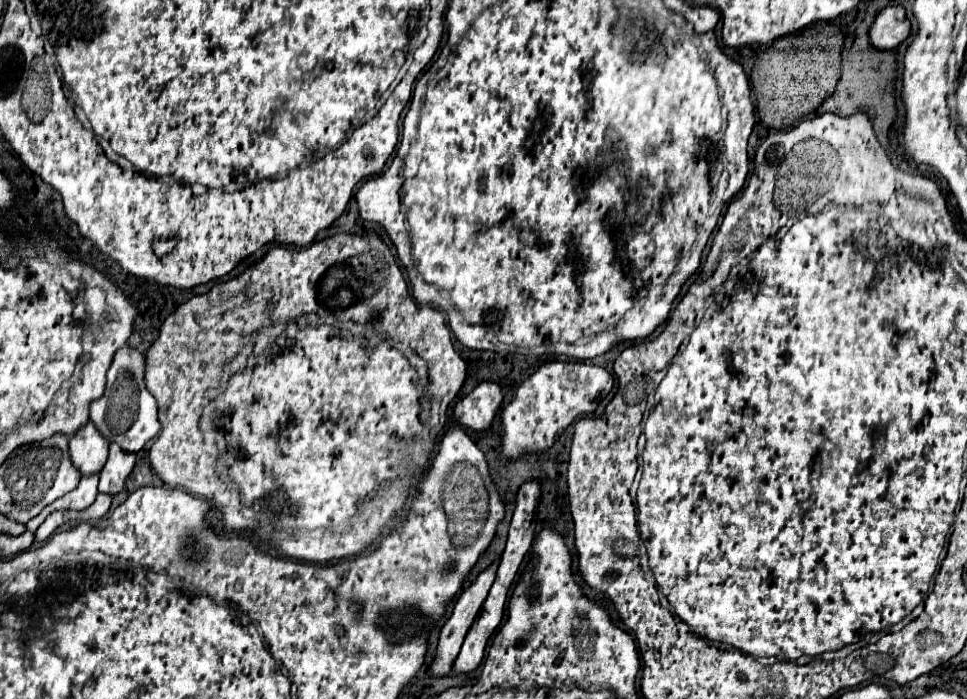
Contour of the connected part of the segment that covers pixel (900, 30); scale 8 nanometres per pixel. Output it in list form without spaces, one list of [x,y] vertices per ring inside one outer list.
[[[902,6],[884,8],[870,28],[870,40],[880,50],[894,50],[910,36],[910,20]]]

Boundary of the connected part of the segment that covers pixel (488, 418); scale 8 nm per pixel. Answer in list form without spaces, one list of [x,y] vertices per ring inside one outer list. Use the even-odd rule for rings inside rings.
[[[482,382],[468,396],[456,402],[454,418],[458,420],[458,424],[466,428],[484,430],[492,424],[500,404],[502,404],[500,386],[494,382]]]

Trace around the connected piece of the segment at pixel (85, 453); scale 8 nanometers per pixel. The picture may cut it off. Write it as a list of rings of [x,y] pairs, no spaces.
[[[88,422],[80,434],[70,440],[70,460],[82,476],[98,474],[108,458],[108,444],[100,438],[100,432]]]

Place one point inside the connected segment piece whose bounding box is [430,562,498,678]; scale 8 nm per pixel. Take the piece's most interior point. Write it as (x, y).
(467, 606)

